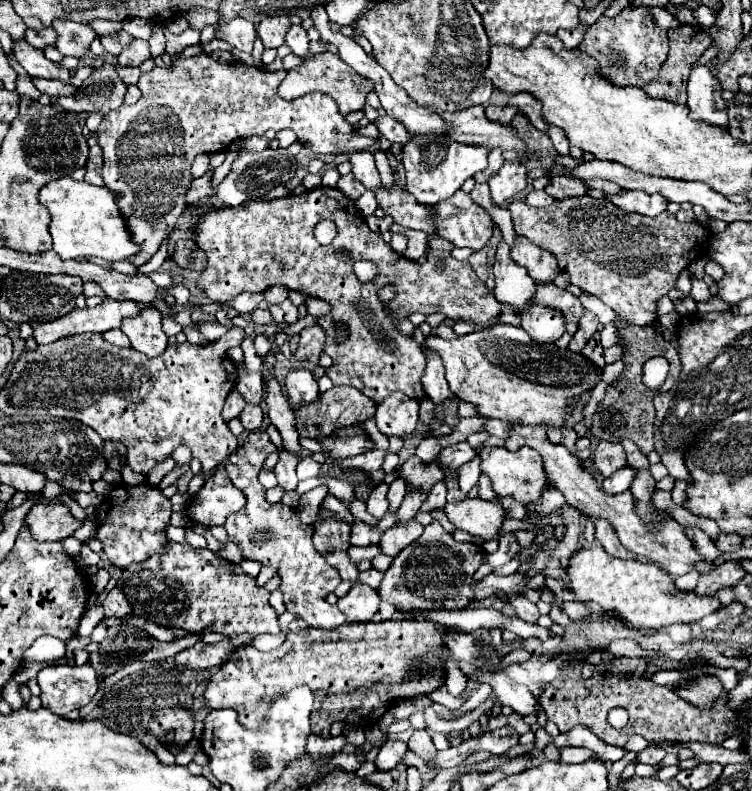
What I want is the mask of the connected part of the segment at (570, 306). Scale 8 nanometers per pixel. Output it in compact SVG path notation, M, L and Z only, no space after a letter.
M552 281L550 283L536 283L536 293L534 293L532 301L528 301L528 305L548 305L548 307L560 311L566 317L566 331L570 335L576 333L578 319L584 311L584 307L576 295L572 295L566 289L556 287Z

